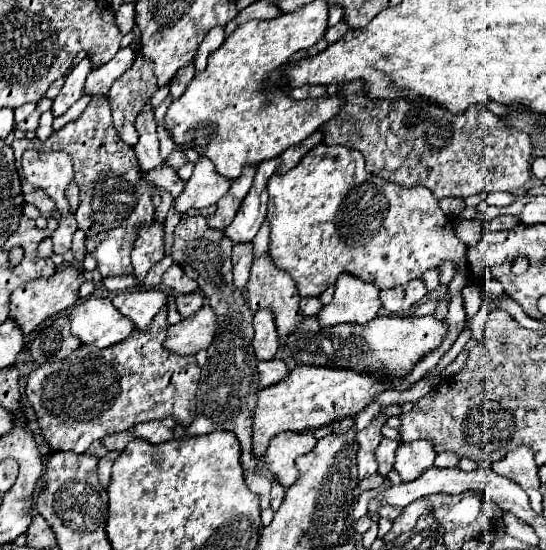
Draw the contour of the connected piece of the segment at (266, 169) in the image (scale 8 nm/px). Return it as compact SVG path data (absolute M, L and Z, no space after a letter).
M279 157L267 159L257 165L257 173L247 197L243 199L233 223L223 231L233 243L247 243L253 241L253 237L257 235L267 215L267 199L269 199L267 181L279 169L279 165L281 165Z

